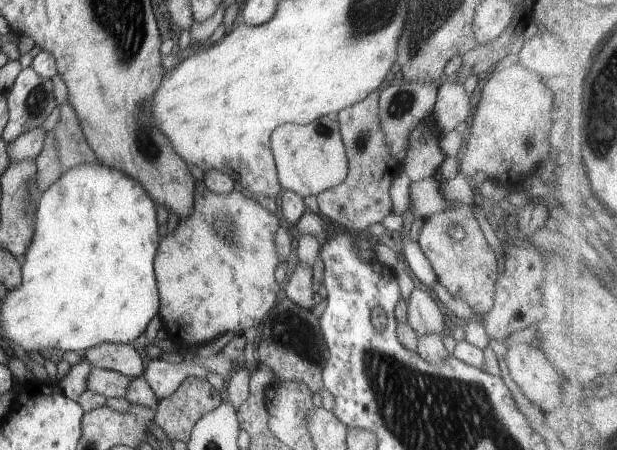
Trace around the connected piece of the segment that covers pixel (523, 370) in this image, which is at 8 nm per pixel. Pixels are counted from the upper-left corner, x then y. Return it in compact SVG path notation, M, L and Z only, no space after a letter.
M514 343L507 348L504 359L509 376L532 406L550 410L548 414L554 414L556 406L562 408L560 376L554 370L550 354L542 354L530 344Z

